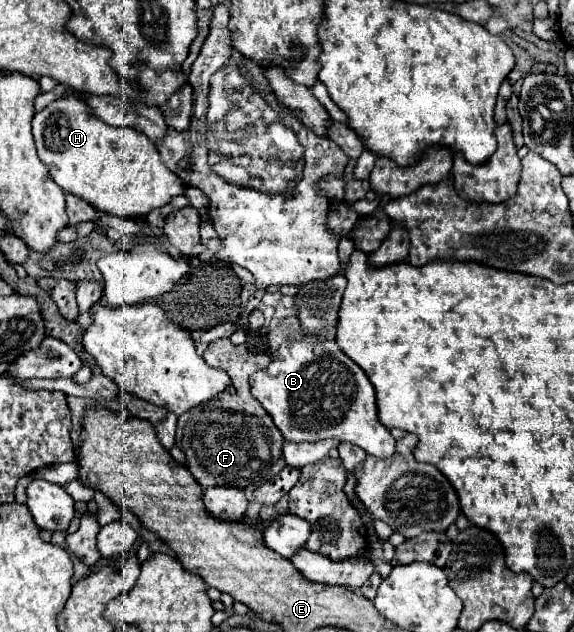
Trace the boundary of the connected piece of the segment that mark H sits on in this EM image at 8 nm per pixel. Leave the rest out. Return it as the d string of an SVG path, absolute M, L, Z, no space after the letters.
M76 95L68 99L56 99L44 111L36 113L32 119L32 133L40 161L48 167L54 183L58 183L64 193L72 193L84 199L96 211L102 211L106 215L118 215L124 219L138 219L146 217L152 209L168 205L172 197L184 195L184 183L160 161L160 153L144 133L126 127L112 127L100 121L98 117L88 113L86 103Z

